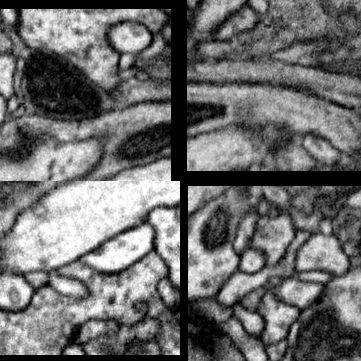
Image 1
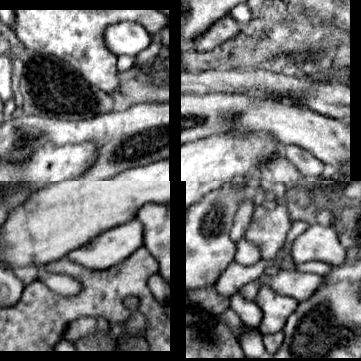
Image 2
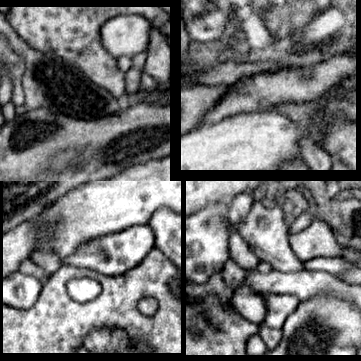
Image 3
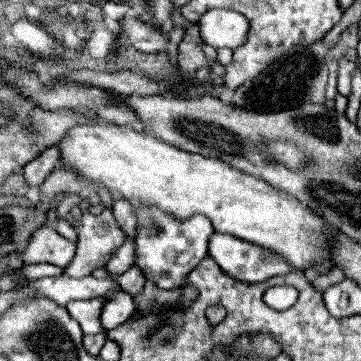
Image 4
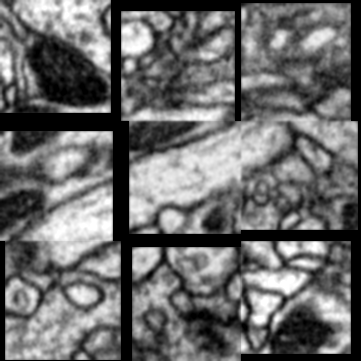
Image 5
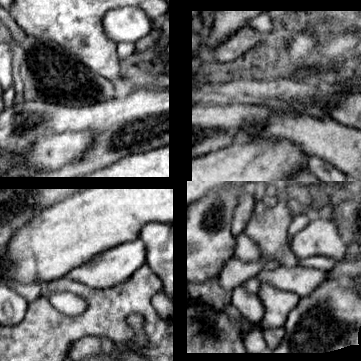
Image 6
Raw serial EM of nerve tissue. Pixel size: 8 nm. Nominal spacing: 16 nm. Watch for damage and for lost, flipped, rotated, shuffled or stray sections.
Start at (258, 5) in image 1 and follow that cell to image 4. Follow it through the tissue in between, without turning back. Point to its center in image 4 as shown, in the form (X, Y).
(116, 10)

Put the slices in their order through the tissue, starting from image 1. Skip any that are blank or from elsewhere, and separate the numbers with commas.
1, 2, 6, 5, 4, 3

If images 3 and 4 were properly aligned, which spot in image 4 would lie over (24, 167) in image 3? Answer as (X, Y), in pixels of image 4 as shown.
(325, 161)

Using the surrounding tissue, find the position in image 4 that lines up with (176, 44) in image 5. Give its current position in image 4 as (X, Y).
(178, 33)

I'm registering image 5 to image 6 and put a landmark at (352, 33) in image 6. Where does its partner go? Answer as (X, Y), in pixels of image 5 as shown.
(330, 26)

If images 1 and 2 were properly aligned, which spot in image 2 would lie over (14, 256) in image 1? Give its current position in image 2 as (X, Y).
(4, 252)

